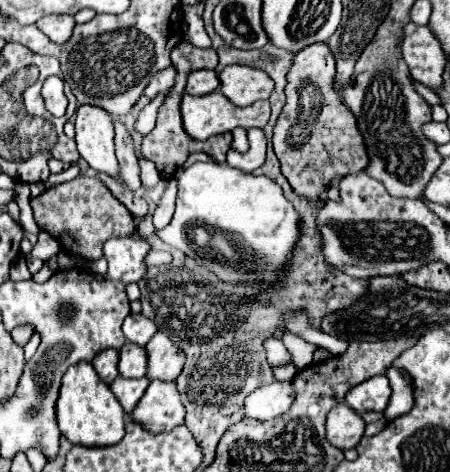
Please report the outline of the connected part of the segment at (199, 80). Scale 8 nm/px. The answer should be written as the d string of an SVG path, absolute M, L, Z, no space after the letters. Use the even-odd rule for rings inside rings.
M198 69L198 71L188 75L186 93L190 93L190 95L206 95L206 93L212 93L218 85L220 85L220 81L218 81L216 71Z

